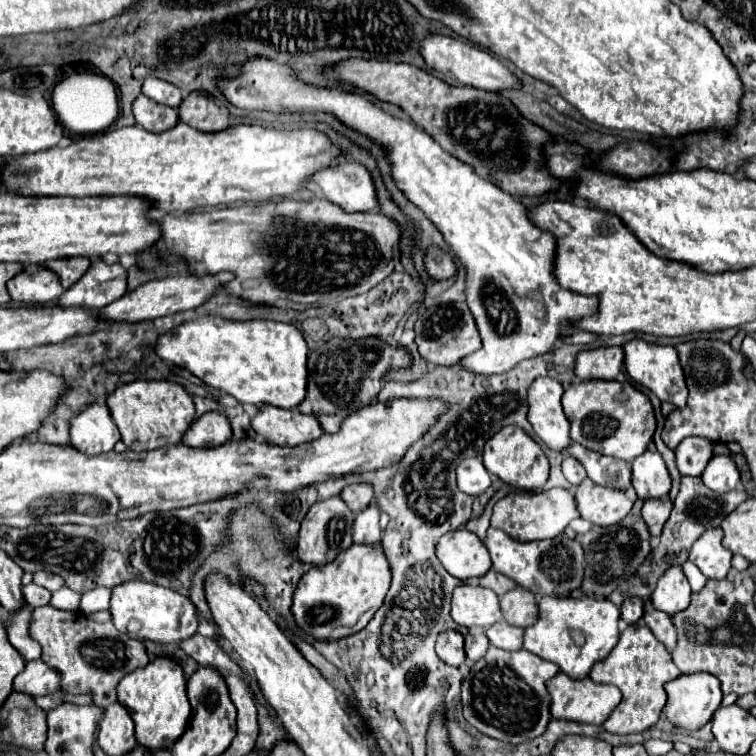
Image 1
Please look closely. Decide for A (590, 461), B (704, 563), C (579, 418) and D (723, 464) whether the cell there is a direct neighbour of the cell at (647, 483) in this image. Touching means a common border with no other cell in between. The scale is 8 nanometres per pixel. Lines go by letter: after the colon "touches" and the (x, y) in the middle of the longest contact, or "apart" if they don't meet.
A: touches (631, 473)
B: apart
C: touches (639, 455)
D: apart

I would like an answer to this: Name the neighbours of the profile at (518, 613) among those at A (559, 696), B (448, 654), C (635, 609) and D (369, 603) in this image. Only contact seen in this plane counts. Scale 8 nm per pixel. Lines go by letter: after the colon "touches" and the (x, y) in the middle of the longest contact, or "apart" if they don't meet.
A: apart
B: apart
C: apart
D: apart

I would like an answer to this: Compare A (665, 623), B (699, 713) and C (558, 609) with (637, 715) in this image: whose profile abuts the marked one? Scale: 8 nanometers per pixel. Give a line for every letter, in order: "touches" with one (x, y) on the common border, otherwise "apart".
A: touches (655, 636)
B: touches (665, 690)
C: touches (606, 657)

